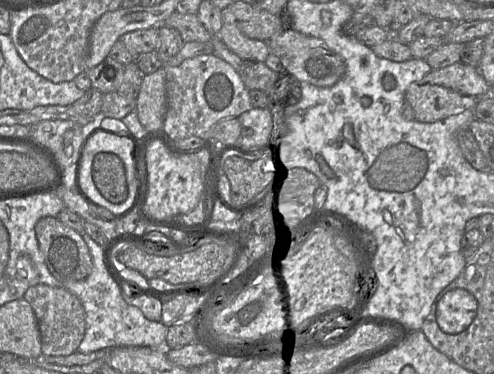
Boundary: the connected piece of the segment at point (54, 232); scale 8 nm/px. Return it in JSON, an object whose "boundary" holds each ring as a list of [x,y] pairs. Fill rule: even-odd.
{"boundary":[[[47,216],[38,220],[35,233],[45,263],[57,280],[80,281],[91,274],[92,256],[78,232]]]}

